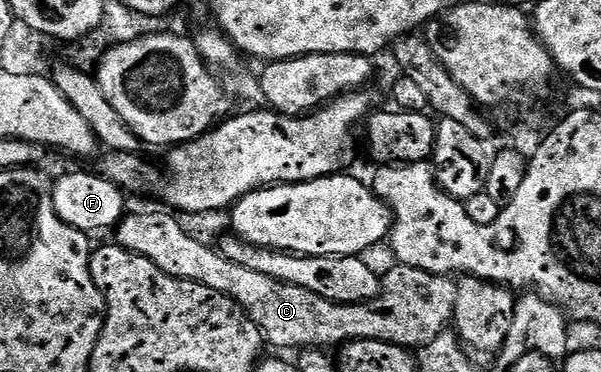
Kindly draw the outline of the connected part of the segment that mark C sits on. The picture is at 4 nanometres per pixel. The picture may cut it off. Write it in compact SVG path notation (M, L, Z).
M134 211L127 212L126 216L118 222L116 226L117 244L121 245L123 249L126 249L129 253L135 253L140 255L144 259L148 259L152 263L156 263L156 267L160 267L160 271L164 271L168 275L173 277L179 277L185 281L191 281L192 283L200 283L204 287L212 287L212 291L220 291L225 297L230 297L234 302L239 305L240 308L246 312L262 328L262 336L267 342L270 341L278 349L298 349L297 351L306 351L311 347L330 347L326 345L335 345L335 347L341 347L346 344L347 341L387 341L393 345L401 345L404 349L411 351L421 350L423 347L433 343L438 336L447 332L451 328L454 321L454 312L456 311L456 299L458 298L458 282L453 276L443 275L440 273L429 273L428 271L420 271L416 267L408 267L407 265L400 265L397 263L391 264L391 269L381 274L380 277L380 292L378 296L371 298L370 301L361 301L358 305L342 305L340 302L329 301L324 299L320 295L312 295L312 291L304 291L304 287L296 287L292 283L284 283L283 281L277 281L272 279L268 275L260 275L260 271L251 271L248 267L240 267L240 263L232 263L232 259L224 259L224 255L219 253L217 248L213 244L205 245L202 241L197 241L180 222L179 218L175 216L173 212L162 211L166 213L134 213Z

